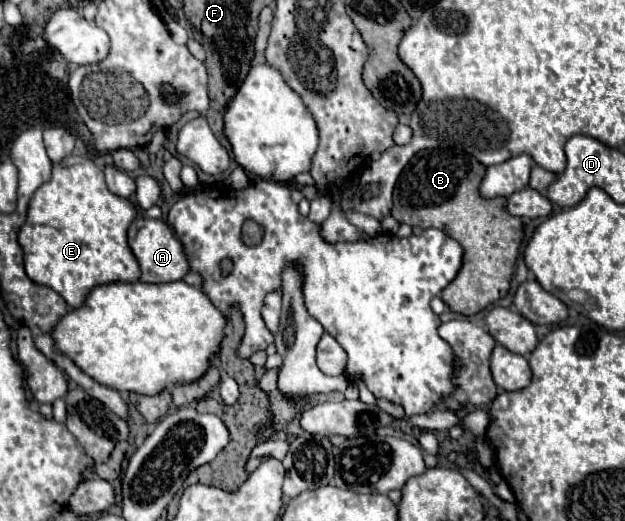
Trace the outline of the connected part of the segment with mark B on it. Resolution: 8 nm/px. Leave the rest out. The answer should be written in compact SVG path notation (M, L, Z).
M421 150L417 152L399 176L393 192L391 216L397 222L421 228L443 228L455 238L463 250L463 266L457 278L441 292L443 302L459 314L473 316L489 304L501 300L509 292L515 260L523 242L523 222L507 212L507 200L485 200L479 194L479 184L485 176L485 166L459 150Z

